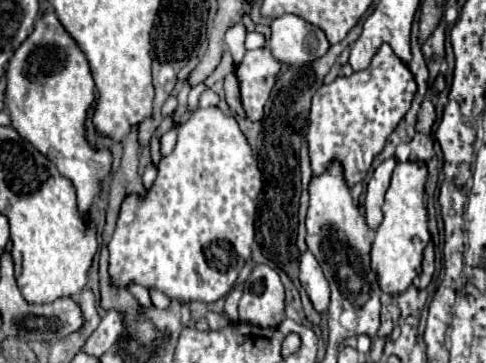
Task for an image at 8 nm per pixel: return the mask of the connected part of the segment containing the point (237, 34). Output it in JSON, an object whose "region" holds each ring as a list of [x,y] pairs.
{"region":[[[237,23],[237,25],[233,25],[233,27],[227,31],[227,35],[225,35],[225,43],[227,43],[227,47],[229,47],[231,55],[233,55],[235,65],[241,63],[241,59],[245,57],[245,51],[247,51],[247,49],[245,49],[245,33],[247,33],[245,25],[243,25],[243,23]]]}

